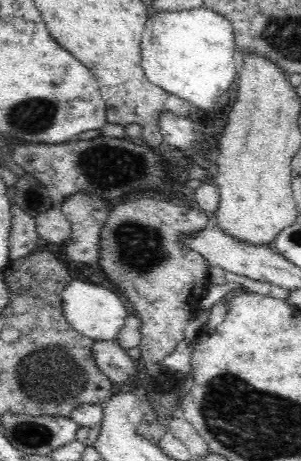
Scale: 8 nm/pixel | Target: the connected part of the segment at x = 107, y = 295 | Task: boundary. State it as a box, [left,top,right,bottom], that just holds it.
[62,280,129,341]

